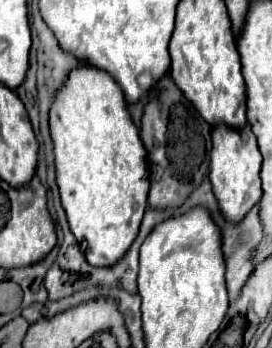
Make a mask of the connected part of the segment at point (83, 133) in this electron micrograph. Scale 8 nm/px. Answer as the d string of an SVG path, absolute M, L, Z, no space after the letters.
M78 64L78 68L72 68L66 74L62 86L56 90L48 116L50 138L54 142L56 184L70 230L92 266L112 266L136 238L148 198L148 154L140 140L140 130L128 112L124 92L108 72L92 64Z

